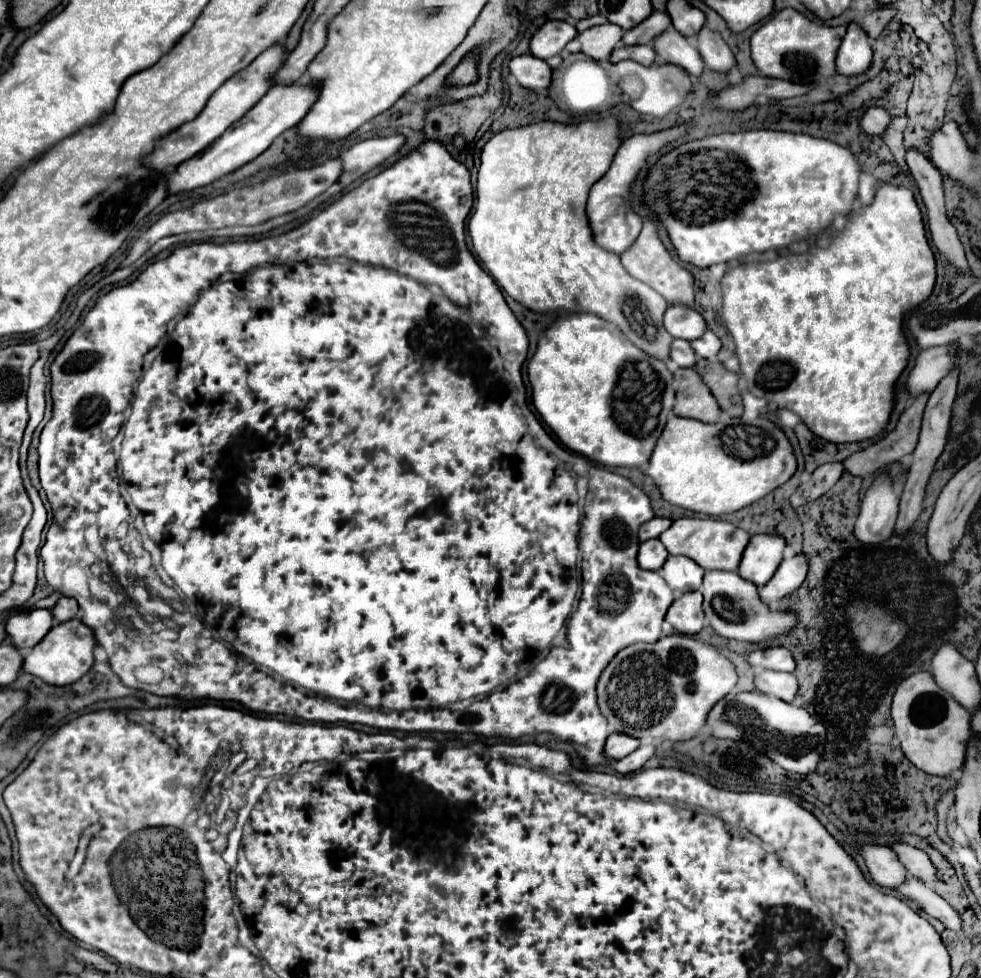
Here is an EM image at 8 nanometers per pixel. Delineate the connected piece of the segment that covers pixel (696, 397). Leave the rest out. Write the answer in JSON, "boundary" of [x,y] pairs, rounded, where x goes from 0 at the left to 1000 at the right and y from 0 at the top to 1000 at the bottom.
{"boundary":[[[692,376],[686,380],[686,387],[690,391],[690,409],[686,417],[690,425],[706,427],[721,434],[733,431],[735,417],[706,376]]]}

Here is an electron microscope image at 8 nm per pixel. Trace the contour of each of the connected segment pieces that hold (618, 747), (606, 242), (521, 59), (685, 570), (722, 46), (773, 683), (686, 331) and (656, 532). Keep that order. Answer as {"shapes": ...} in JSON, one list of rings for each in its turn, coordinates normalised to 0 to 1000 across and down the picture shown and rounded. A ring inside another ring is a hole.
{"shapes":[[[[625,748],[621,755],[619,755],[619,761],[617,761],[617,771],[625,777],[633,777],[635,773],[643,771],[645,767],[651,765],[651,757],[645,755],[645,753],[639,753],[639,751],[633,751],[633,748]]],[[[692,129],[692,131],[684,131],[684,133],[676,133],[676,135],[668,135],[668,137],[649,137],[639,141],[633,151],[629,153],[623,172],[619,174],[619,178],[604,188],[602,196],[600,196],[600,204],[598,204],[598,223],[600,223],[600,231],[604,237],[604,243],[609,249],[613,249],[613,254],[617,254],[619,258],[625,258],[629,262],[633,262],[637,256],[641,256],[647,245],[649,239],[653,237],[653,223],[643,215],[643,188],[649,180],[649,176],[653,174],[653,170],[657,168],[657,164],[668,157],[670,153],[674,153],[678,147],[682,147],[684,143],[692,141],[698,135],[700,129]]],[[[539,55],[521,59],[519,72],[529,82],[529,86],[539,92],[560,90],[560,86],[562,86],[562,70],[551,59],[545,59]]],[[[682,569],[672,587],[678,591],[684,603],[706,605],[715,601],[715,591],[719,583],[700,569]]],[[[717,29],[710,35],[710,49],[719,61],[719,65],[729,72],[729,74],[743,74],[751,67],[749,55],[745,53],[745,49],[737,43],[737,39],[733,37],[733,33],[727,33],[723,29]]],[[[776,685],[770,691],[770,703],[782,712],[796,714],[798,718],[808,718],[812,710],[812,695],[810,695],[810,689],[804,689],[804,687]]],[[[682,313],[678,319],[678,337],[686,344],[686,346],[696,346],[696,348],[710,348],[710,346],[702,346],[702,344],[717,344],[721,333],[719,327],[715,325],[715,321],[710,321],[706,315],[702,313]]],[[[666,530],[651,540],[651,552],[660,554],[660,552],[666,552],[666,550],[672,550],[674,544],[678,544],[682,538],[684,538],[682,530]]]]}

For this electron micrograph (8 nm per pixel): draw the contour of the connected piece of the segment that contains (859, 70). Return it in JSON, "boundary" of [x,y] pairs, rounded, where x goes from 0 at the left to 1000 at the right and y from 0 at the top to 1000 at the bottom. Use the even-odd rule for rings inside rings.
{"boundary":[[[867,22],[853,53],[853,76],[876,78],[886,72],[888,63],[890,63],[888,41],[872,22]]]}

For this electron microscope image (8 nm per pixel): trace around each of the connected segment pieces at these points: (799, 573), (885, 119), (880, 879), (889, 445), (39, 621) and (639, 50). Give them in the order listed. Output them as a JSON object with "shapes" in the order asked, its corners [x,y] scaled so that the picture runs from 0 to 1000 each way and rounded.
{"shapes":[[[[819,566],[798,571],[790,589],[778,601],[774,601],[774,609],[782,613],[782,618],[790,618],[798,609],[812,603],[821,593],[821,589],[823,589],[823,571]]],[[[888,110],[888,139],[896,139],[896,135],[900,135],[906,127],[908,119],[902,115],[902,110]]],[[[884,861],[884,863],[874,863],[874,867],[892,904],[902,908],[912,908],[914,904],[923,902],[923,898],[927,896],[923,885],[916,883],[912,871],[908,871],[906,865]]],[[[947,403],[931,409],[931,413],[918,423],[912,440],[908,440],[894,454],[888,454],[886,458],[882,458],[878,462],[867,464],[859,472],[859,479],[870,487],[884,487],[884,485],[890,485],[896,479],[910,474],[910,472],[918,470],[920,466],[929,464],[937,450],[939,425],[941,425],[941,417],[945,413],[945,405]]],[[[32,622],[19,628],[13,628],[7,634],[7,648],[11,650],[13,658],[23,665],[23,663],[34,663],[44,654],[44,650],[52,644],[54,640],[54,628],[52,624],[46,622]]],[[[635,47],[627,49],[623,55],[623,63],[633,63],[633,61],[647,61],[655,67],[666,67],[668,63],[668,51],[664,47]]]]}

